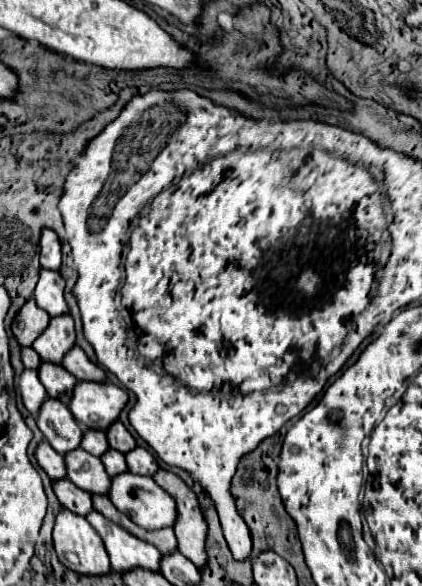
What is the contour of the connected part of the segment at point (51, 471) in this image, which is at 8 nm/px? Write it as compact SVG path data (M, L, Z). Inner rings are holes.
M41 441L35 449L35 459L37 463L45 469L45 473L51 479L61 479L65 477L65 461L63 455L59 455L47 441Z

